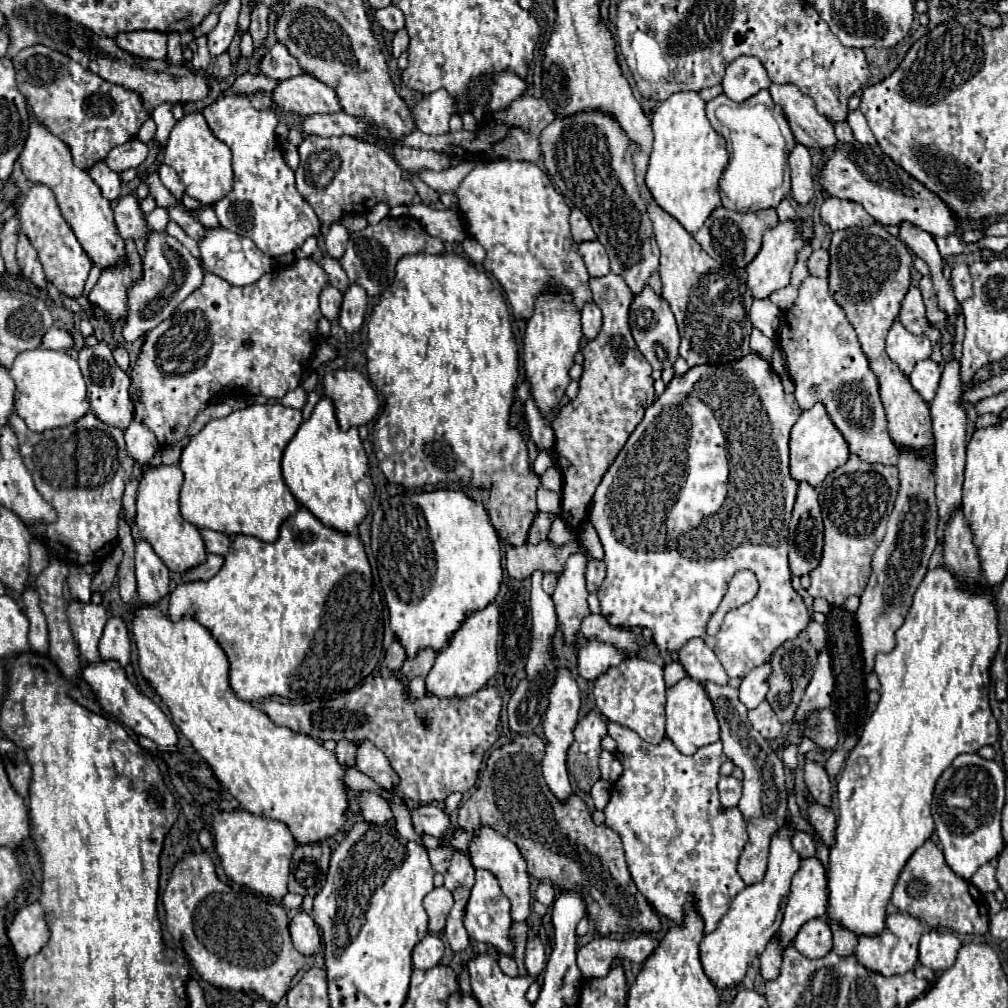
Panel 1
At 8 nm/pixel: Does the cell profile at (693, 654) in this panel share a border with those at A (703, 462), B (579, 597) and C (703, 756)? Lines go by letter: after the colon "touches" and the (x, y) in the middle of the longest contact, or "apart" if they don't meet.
A: touches (710, 648)
B: apart
C: apart

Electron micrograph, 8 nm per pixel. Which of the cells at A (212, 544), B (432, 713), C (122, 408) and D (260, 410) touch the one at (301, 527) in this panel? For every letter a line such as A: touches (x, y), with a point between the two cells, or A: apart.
A: touches (229, 548)
B: touches (329, 698)
C: apart
D: touches (261, 539)

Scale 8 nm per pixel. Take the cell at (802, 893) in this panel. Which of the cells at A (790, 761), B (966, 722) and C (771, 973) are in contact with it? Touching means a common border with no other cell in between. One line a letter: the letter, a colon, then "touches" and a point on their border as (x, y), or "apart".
A: apart
B: touches (826, 894)
C: touches (779, 941)

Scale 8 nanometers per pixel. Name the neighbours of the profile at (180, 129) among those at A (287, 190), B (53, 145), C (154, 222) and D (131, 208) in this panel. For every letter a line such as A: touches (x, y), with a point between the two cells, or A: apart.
A: touches (231, 156)
B: apart
C: apart
D: apart

